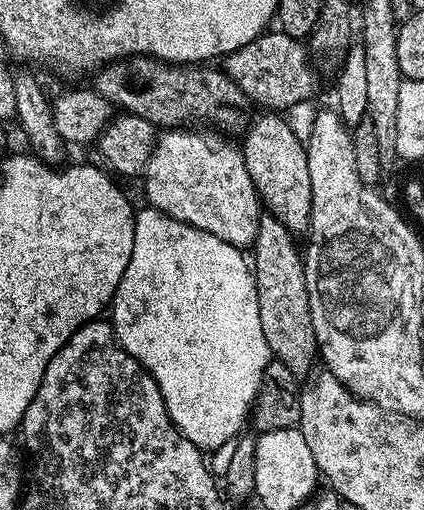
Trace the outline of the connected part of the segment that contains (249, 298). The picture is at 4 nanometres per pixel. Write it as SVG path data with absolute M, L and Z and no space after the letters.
M143 207L135 213L135 234L133 235L133 255L129 255L129 267L125 267L125 275L121 275L121 283L117 287L115 297L109 303L109 324L115 330L115 338L120 347L133 359L137 359L153 375L157 387L161 391L161 399L165 399L165 407L169 411L169 419L179 429L179 434L189 443L204 451L230 446L235 438L244 432L243 424L249 421L251 405L255 402L257 387L261 387L261 375L267 362L272 360L271 349L265 343L265 331L261 331L261 311L257 311L257 287L252 266L245 258L244 250L233 247L217 235L209 235L209 231L201 231L197 227L187 225L150 207Z

